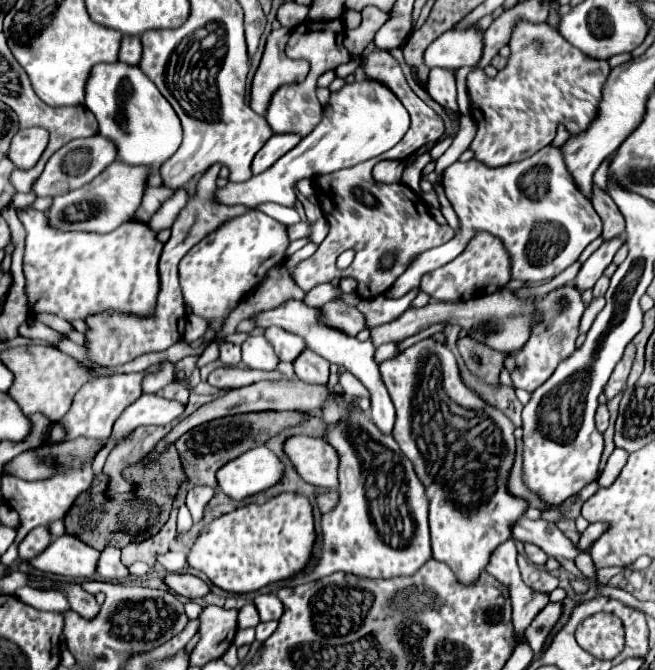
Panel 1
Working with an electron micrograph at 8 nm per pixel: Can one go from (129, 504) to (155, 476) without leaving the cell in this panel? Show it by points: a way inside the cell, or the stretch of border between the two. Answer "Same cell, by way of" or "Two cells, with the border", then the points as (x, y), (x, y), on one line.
Same cell, by way of (146, 491)

